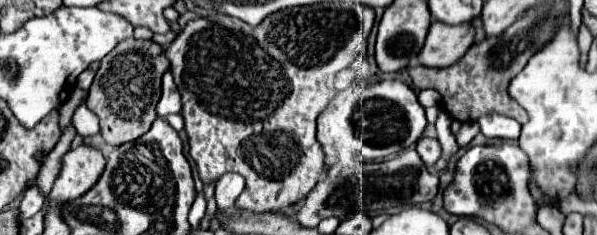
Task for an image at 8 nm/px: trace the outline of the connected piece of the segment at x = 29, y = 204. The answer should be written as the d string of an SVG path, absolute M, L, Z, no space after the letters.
M29 189L29 191L25 191L25 197L23 197L21 207L19 207L19 213L21 213L19 217L21 217L21 219L33 217L33 215L41 209L43 201L45 201L45 197L39 193L39 189Z

